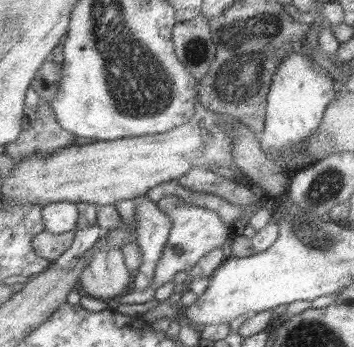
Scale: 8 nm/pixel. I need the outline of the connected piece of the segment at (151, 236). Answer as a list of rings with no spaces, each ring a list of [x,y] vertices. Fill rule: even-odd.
[[[147,194],[136,197],[137,243],[142,251],[142,265],[135,277],[135,292],[149,292],[154,288],[158,261],[164,254],[173,221],[161,206],[152,201]]]

